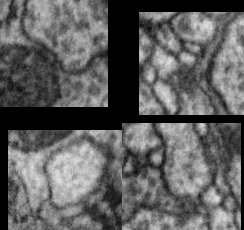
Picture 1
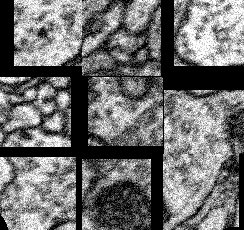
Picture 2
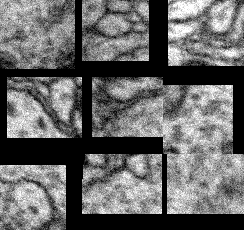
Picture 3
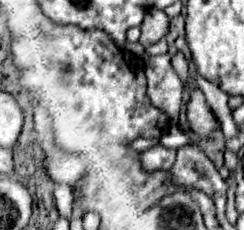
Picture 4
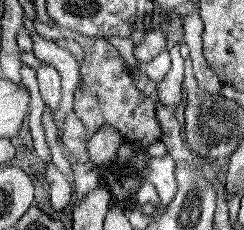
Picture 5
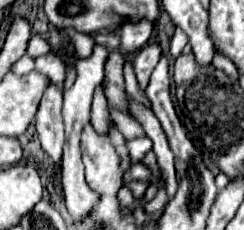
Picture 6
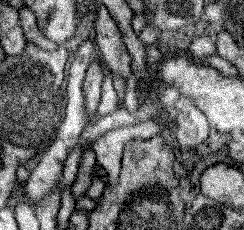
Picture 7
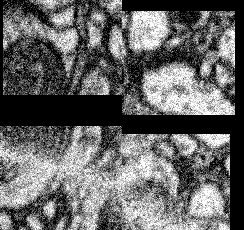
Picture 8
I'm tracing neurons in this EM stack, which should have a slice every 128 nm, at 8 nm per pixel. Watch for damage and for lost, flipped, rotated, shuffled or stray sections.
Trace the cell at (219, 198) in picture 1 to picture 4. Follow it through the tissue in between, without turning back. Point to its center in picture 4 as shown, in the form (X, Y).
(173, 138)

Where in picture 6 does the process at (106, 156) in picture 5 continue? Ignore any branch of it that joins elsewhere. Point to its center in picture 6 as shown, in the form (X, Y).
(101, 118)

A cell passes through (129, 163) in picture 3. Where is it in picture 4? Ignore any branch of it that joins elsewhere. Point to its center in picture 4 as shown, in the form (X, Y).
(64, 169)

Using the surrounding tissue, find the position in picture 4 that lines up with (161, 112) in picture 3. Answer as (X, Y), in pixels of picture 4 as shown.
(200, 54)

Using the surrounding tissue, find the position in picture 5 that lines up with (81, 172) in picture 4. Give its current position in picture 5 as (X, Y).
(72, 165)

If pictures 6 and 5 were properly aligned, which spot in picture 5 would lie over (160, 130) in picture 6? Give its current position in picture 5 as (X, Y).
(159, 131)

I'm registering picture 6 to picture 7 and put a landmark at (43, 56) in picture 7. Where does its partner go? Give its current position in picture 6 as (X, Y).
(197, 56)

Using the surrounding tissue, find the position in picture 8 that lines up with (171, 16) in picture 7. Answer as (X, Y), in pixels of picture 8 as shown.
(172, 29)

